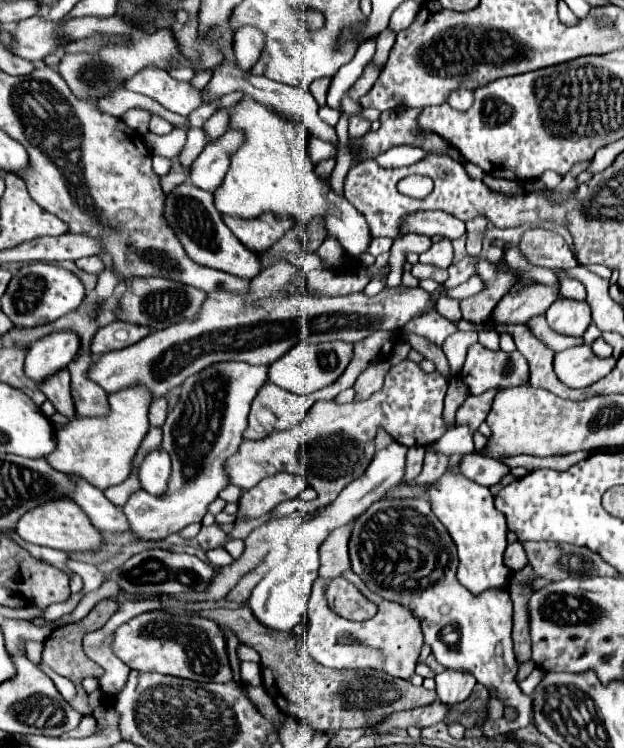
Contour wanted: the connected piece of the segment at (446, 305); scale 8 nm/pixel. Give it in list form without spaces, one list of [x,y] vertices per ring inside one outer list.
[[[440,285],[438,287],[438,295],[440,295],[440,305],[438,305],[438,313],[442,313],[446,319],[460,319],[460,307],[458,307],[458,301],[456,299],[450,299],[446,297],[446,287]]]

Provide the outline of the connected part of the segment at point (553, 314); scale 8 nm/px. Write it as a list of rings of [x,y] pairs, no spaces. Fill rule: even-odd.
[[[558,299],[548,309],[548,325],[560,335],[582,337],[590,323],[590,307],[586,301]]]

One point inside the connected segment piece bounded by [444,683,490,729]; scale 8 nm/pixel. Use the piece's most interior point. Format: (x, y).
(473, 710)

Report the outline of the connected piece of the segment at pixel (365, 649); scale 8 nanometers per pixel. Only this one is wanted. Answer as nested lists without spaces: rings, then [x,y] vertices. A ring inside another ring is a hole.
[[[352,569],[344,571],[342,577],[352,581],[358,587],[358,591],[364,597],[368,597],[368,601],[376,603],[378,613],[372,619],[360,621],[360,623],[340,617],[330,609],[326,601],[327,579],[318,577],[314,583],[314,591],[312,591],[306,613],[308,626],[304,641],[308,647],[308,653],[312,655],[314,661],[322,663],[324,667],[332,667],[332,669],[366,669],[368,667],[368,669],[380,669],[392,677],[410,679],[422,647],[420,621],[402,605],[386,601],[374,595],[372,591],[368,591],[364,581]]]

